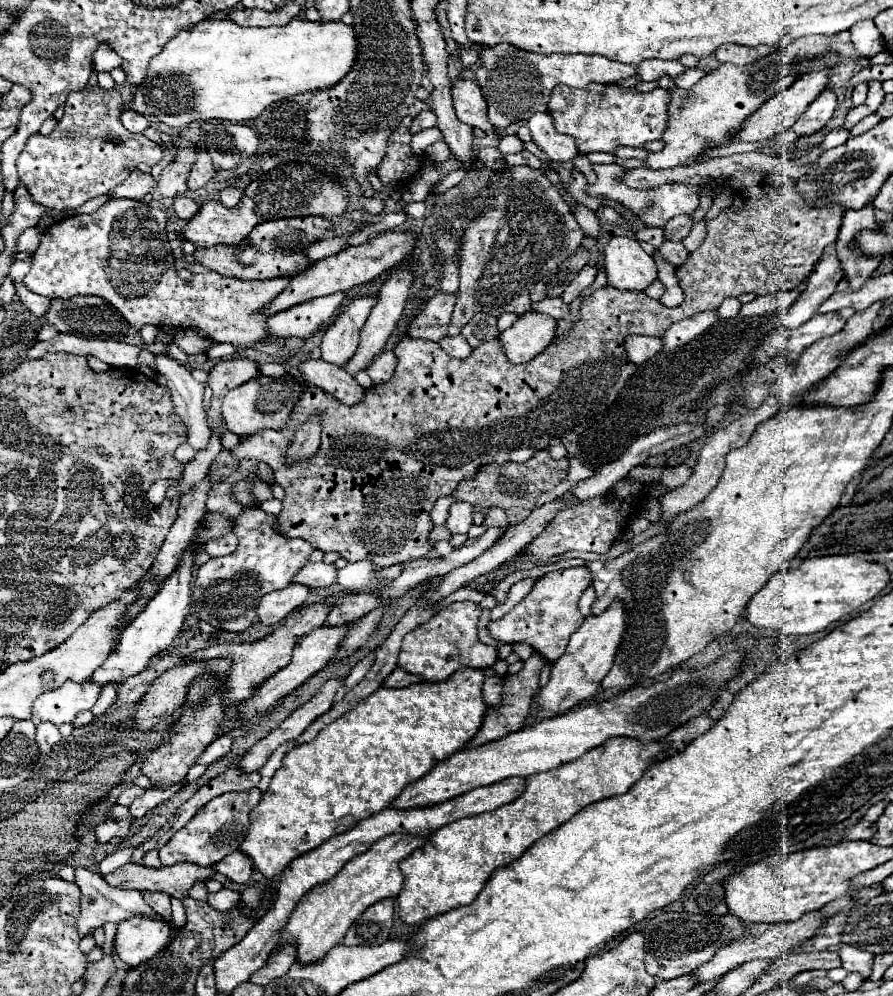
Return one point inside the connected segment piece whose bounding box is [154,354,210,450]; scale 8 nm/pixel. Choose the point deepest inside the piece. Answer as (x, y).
(187, 394)

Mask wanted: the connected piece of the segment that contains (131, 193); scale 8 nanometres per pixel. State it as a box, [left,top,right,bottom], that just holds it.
[108,170,154,200]

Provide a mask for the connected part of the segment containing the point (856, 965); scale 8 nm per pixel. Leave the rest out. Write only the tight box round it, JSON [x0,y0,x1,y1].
[838,946,874,980]

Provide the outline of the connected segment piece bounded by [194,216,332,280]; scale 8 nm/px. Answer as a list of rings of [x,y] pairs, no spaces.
[[[322,216],[306,218],[278,218],[258,224],[242,244],[238,246],[212,246],[194,252],[194,260],[200,266],[206,266],[222,276],[240,278],[240,280],[270,280],[278,276],[296,276],[308,268],[302,248],[308,248],[312,242],[322,238],[330,230],[330,222]]]

